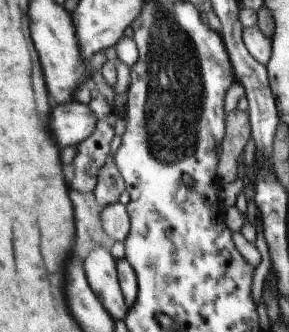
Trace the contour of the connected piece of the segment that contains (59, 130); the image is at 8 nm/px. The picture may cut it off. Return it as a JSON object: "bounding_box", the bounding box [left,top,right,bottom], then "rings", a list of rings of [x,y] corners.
{"bounding_box":[49,101,95,147],"rings":[[[80,101],[61,104],[59,107],[53,107],[51,111],[49,127],[59,147],[77,145],[91,135],[95,126],[93,112],[87,104]]]}

